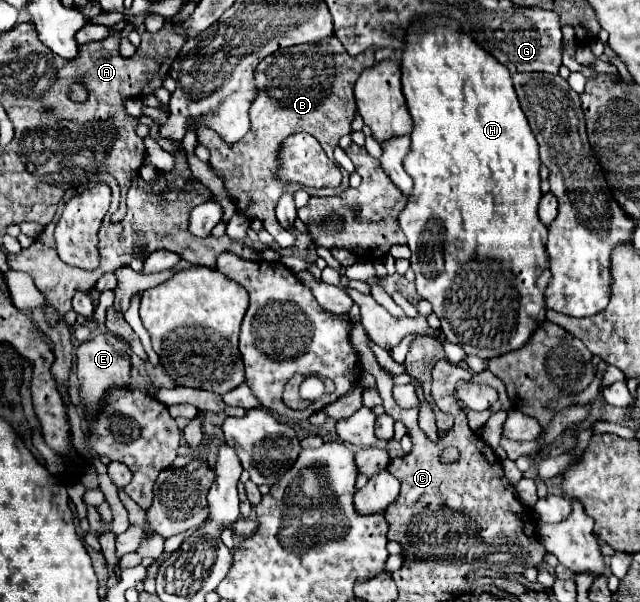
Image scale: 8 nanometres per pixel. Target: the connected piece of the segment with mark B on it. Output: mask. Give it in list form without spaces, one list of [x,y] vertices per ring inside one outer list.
[[[328,38],[322,46],[314,46],[314,54],[274,52],[266,56],[256,68],[254,84],[258,94],[250,104],[250,130],[242,140],[234,144],[222,142],[222,138],[218,138],[214,130],[196,122],[198,142],[210,150],[210,166],[224,180],[226,194],[234,200],[238,212],[248,220],[258,218],[282,248],[294,244],[294,234],[286,232],[276,220],[274,210],[278,198],[284,192],[290,191],[290,194],[294,194],[300,188],[310,196],[335,196],[349,188],[350,174],[340,168],[343,178],[337,189],[317,189],[298,184],[280,186],[274,180],[274,171],[278,169],[278,161],[275,159],[278,155],[278,146],[280,142],[284,142],[286,136],[294,132],[308,132],[314,138],[318,138],[324,152],[332,158],[338,140],[344,134],[350,134],[350,122],[356,116],[356,102],[352,88],[360,78],[360,74],[364,72],[364,68],[372,66],[374,66],[374,50],[366,50],[354,58],[346,54],[338,38]]]

